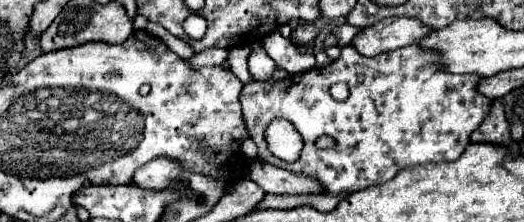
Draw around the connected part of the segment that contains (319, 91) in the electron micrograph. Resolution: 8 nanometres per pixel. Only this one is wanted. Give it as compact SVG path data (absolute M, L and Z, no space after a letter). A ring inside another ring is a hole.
M343 46L339 60L335 60L325 68L313 68L303 74L287 76L279 82L245 84L241 90L241 104L243 104L243 116L247 120L247 128L263 160L269 160L273 166L291 170L295 174L309 174L319 178L325 186L325 192L351 194L367 186L375 186L391 180L405 166L457 160L467 148L471 132L479 128L479 120L483 120L483 116L487 116L487 110L491 108L491 100L475 92L477 82L479 82L479 76L447 76L447 72L435 72L435 68L427 68L427 58L415 46L405 46L373 58L365 58L359 52L355 52L355 48ZM337 82L345 82L349 86L351 94L345 102L337 102L329 94L329 88ZM275 118L289 120L301 134L305 146L297 162L283 162L269 152L263 132L267 124ZM323 134L335 140L335 148L329 148L329 150L315 148L315 140Z

